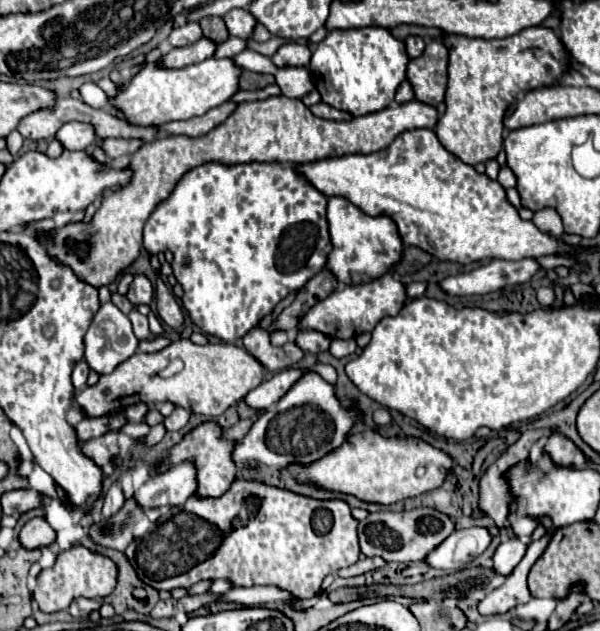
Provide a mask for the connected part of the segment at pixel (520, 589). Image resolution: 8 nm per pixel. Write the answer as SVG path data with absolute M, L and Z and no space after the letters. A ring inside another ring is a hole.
M545 535L539 541L533 541L529 545L523 561L515 567L515 571L507 577L507 581L479 603L479 613L481 615L507 613L513 607L517 607L521 603L527 603L531 599L531 593L527 589L527 573L533 567L533 563L541 557L547 543L549 543L549 537Z

